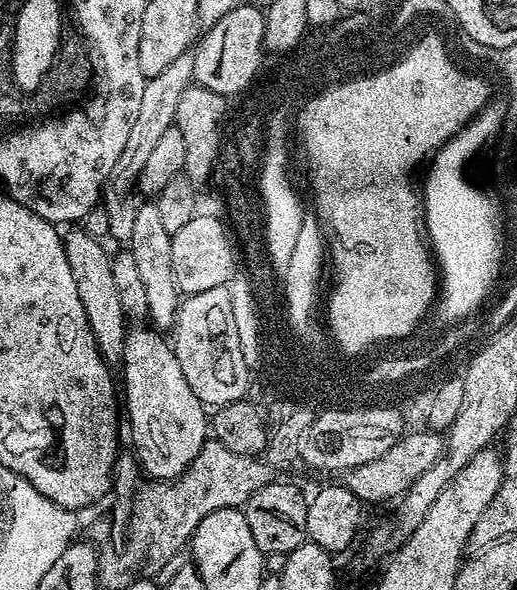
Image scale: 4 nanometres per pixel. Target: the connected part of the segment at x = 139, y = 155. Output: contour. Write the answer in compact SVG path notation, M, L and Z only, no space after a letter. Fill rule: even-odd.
M188 52L177 56L165 72L161 72L156 78L147 79L145 92L141 92L141 108L137 110L137 120L133 122L133 128L129 132L129 141L125 144L125 152L121 152L117 164L113 164L113 172L109 176L101 202L109 216L110 237L120 238L121 243L127 244L130 234L133 232L133 224L136 223L141 195L139 192L139 177L141 168L153 152L157 140L161 135L175 124L177 112L177 100L181 100L181 92L185 92L187 86L192 85L195 73L194 53Z

